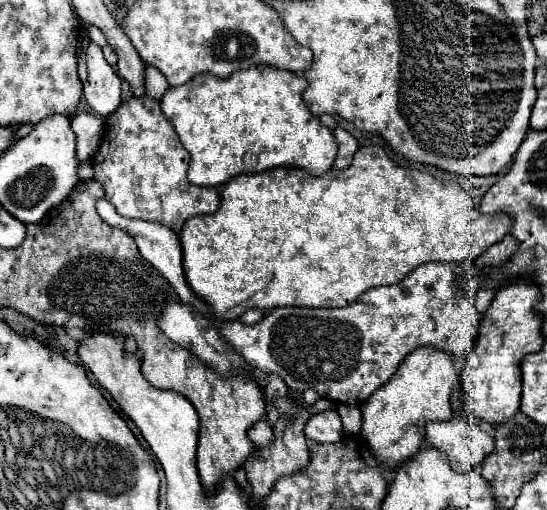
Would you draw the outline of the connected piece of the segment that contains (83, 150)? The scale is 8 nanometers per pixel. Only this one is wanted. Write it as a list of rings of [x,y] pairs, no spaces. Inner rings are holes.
[[[83,110],[83,112],[77,112],[73,118],[71,118],[71,130],[75,132],[77,136],[77,160],[79,162],[85,162],[89,160],[101,146],[101,138],[103,138],[103,120],[97,118],[95,114]]]

